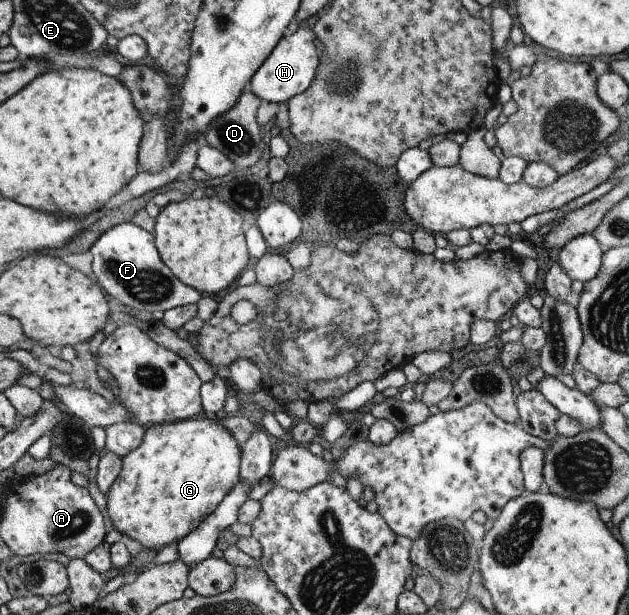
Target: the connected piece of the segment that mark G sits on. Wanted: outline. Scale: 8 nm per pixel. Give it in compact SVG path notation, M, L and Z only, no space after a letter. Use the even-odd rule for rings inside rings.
M210 415L147 427L137 449L123 459L123 469L106 493L106 510L114 529L147 549L162 548L181 541L215 511L240 477L241 448L230 434Z

